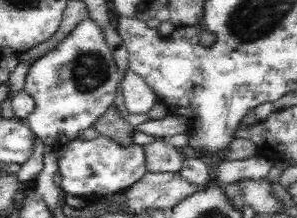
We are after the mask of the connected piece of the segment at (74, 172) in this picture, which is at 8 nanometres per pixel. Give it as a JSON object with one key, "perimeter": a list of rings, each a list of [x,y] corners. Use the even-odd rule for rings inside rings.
{"perimeter":[[[99,136],[92,141],[74,139],[58,149],[58,152],[58,168],[62,175],[60,187],[63,193],[91,202],[95,198],[128,190],[148,172],[142,145],[121,145],[106,136]]]}

